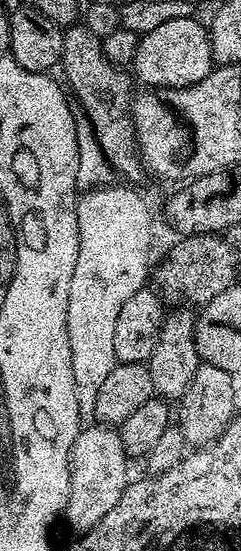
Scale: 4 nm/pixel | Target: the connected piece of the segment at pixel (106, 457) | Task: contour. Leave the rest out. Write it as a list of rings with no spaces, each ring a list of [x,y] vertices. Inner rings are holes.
[[[88,424],[70,448],[70,492],[66,500],[63,517],[71,519],[69,531],[74,528],[94,528],[118,500],[130,481],[128,465],[130,459],[124,450],[120,436],[114,436],[114,428],[103,424]]]

